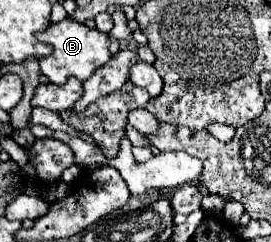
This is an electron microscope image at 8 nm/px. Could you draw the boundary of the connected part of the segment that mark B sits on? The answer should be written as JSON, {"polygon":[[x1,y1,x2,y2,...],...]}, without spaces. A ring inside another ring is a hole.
{"polygon":[[64,18,58,24,50,24,48,30,36,34,36,38,40,38,40,42,52,46,52,54,48,58,40,58,40,72,52,82,52,84,64,84,70,76,78,78,78,80,86,80,98,66,106,64,110,60,110,42,108,36,98,32,96,28,88,28,86,24,80,24,72,18]]}

